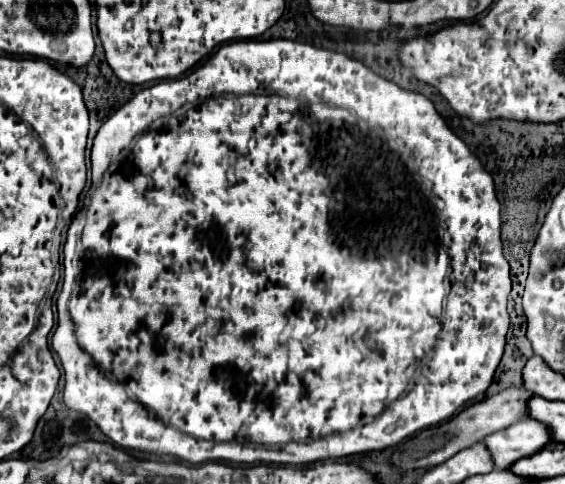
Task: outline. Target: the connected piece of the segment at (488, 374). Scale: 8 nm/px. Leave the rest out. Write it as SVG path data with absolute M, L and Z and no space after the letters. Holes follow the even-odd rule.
M288 39L234 41L223 44L204 65L200 65L198 69L186 73L184 77L160 81L154 87L148 87L148 89L140 91L138 95L134 95L126 105L122 105L98 129L94 145L92 145L90 161L92 161L92 187L88 190L84 201L86 205L86 225L84 225L84 231L82 231L82 237L80 237L82 249L78 253L74 249L66 249L66 259L63 260L63 286L56 302L56 304L64 305L58 305L58 315L60 317L58 317L58 327L54 331L54 337L52 337L52 347L58 353L60 365L64 373L66 373L66 385L64 385L63 390L63 399L66 407L72 409L72 411L84 413L86 417L90 417L100 427L100 431L106 437L110 437L114 443L118 443L120 447L132 449L132 451L138 451L138 453L146 453L146 455L174 457L176 461L184 461L184 463L192 463L192 465L208 463L208 461L224 461L224 463L232 461L232 463L244 463L244 465L246 463L248 465L252 465L252 463L308 465L308 463L316 463L316 461L322 461L322 459L348 457L348 455L354 455L354 453L366 453L366 451L376 451L376 449L392 447L392 445L400 443L402 439L410 437L416 431L422 431L426 427L432 427L432 425L438 425L442 421L452 419L468 401L476 399L478 395L482 397L486 393L486 389L490 387L494 371L496 371L496 367L500 363L500 357L504 353L506 333L508 333L508 327L510 327L510 317L508 317L508 311L506 311L506 301L508 301L508 295L510 295L512 289L512 281L510 265L508 265L508 261L506 261L506 257L502 253L500 203L496 199L494 181L492 181L490 173L484 171L484 167L480 165L480 161L476 159L476 155L448 129L448 125L444 123L444 119L434 109L432 101L426 99L424 95L400 89L396 83L378 77L368 67L364 67L360 61L356 61L352 57L346 57L345 53L318 49L318 47L312 47L312 45ZM328 165L336 165L336 173L332 173L332 169L328 169ZM352 177L364 177L364 179L368 179L370 185L360 185L360 179L352 179ZM438 218L445 218L445 222L448 221L448 233L452 237L452 243L450 243L450 249L448 249L448 253L450 253L448 261L444 261L444 247L446 247L446 243L444 243L444 227L442 227L442 239L440 239L438 221L434 221L434 219ZM444 297L446 297L446 307L444 307L444 325L442 325L442 301L444 301ZM432 347L434 347L434 353L432 353L428 365L424 367L422 375L416 379L414 387L408 393L404 393L406 387L408 387L408 383L410 383L410 379L412 379L412 375L414 375L414 371L416 371L416 367L430 355ZM270 351L276 351L276 357L270 357ZM396 389L400 393L404 393L404 395L396 397Z

